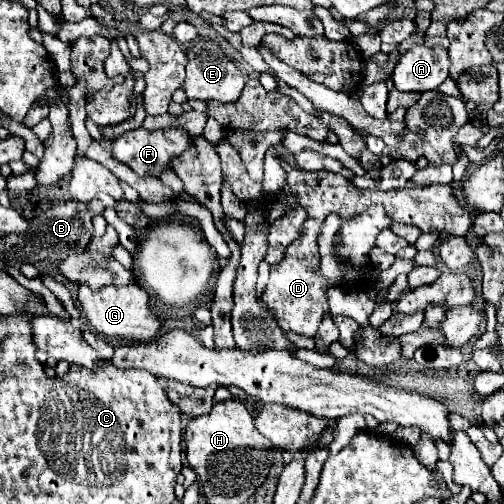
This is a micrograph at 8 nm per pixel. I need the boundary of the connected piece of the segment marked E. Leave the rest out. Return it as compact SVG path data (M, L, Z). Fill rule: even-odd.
M192 42L188 48L188 64L186 64L186 82L184 92L188 98L200 98L200 100L218 100L218 102L236 102L244 90L246 78L244 74L234 66L232 60L224 56L218 46L212 46L208 42Z

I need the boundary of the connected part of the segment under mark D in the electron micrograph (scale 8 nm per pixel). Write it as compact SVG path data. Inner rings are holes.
M316 220L304 222L302 236L286 248L284 260L270 266L270 282L262 292L264 304L274 312L276 322L282 326L282 330L308 336L308 338L316 336L322 314L328 312L328 302L326 302L328 284L320 274L320 256L316 246L320 228L322 224L316 224Z

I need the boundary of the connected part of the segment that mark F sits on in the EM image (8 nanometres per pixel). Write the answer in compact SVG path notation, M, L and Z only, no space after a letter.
M178 126L178 128L162 128L162 130L154 130L154 132L148 132L144 128L136 128L136 130L130 130L122 136L118 136L112 144L112 154L116 160L128 164L138 176L146 178L146 176L152 176L152 178L160 178L160 174L170 166L170 162L174 158L180 158L186 150L192 148L192 136L188 134L186 128Z

